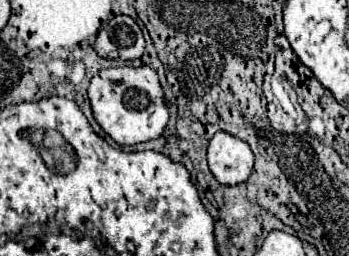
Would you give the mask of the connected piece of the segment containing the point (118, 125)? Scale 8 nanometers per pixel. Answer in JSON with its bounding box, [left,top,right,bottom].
[89,66,169,146]

